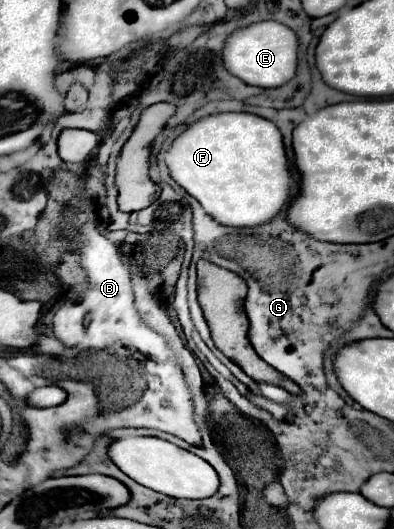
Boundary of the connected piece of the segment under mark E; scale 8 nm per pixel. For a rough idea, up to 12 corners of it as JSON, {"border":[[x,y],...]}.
{"border":[[277,21],[237,29],[221,59],[267,89],[295,77],[297,35]]}

